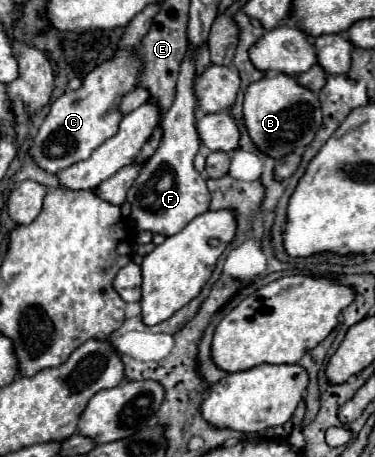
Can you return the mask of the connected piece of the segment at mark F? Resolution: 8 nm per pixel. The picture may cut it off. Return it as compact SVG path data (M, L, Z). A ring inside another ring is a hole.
M185 57L177 79L175 101L161 121L163 137L155 153L145 161L141 173L127 191L127 201L131 203L129 219L137 232L150 231L153 235L163 233L165 237L169 237L209 209L211 193L205 185L203 175L193 167L193 159L199 151L199 137L195 131L193 79L195 79L195 63L191 57Z

